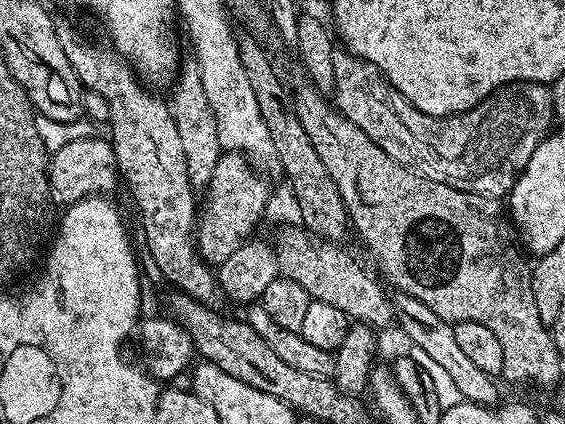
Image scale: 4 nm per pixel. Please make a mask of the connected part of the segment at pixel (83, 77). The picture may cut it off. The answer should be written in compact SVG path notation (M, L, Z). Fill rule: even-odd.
M63 20L57 22L57 35L82 87L99 92L99 96L107 100L108 125L113 126L111 145L117 157L117 171L137 205L150 260L180 293L199 300L204 306L216 307L219 287L214 271L203 261L195 245L199 202L193 199L195 188L187 176L187 156L179 140L179 128L172 109L166 99L164 102L153 95L156 93L108 41L92 42L87 35L80 34L71 23Z

